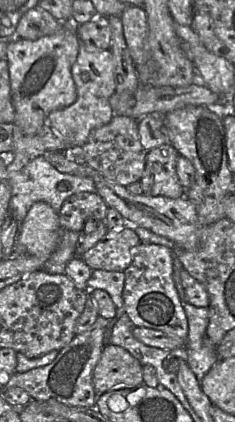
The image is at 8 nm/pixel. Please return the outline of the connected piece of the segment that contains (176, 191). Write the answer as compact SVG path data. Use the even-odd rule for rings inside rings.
M170 143L147 151L145 168L140 179L144 194L168 198L184 196L185 189L176 172L179 155Z

